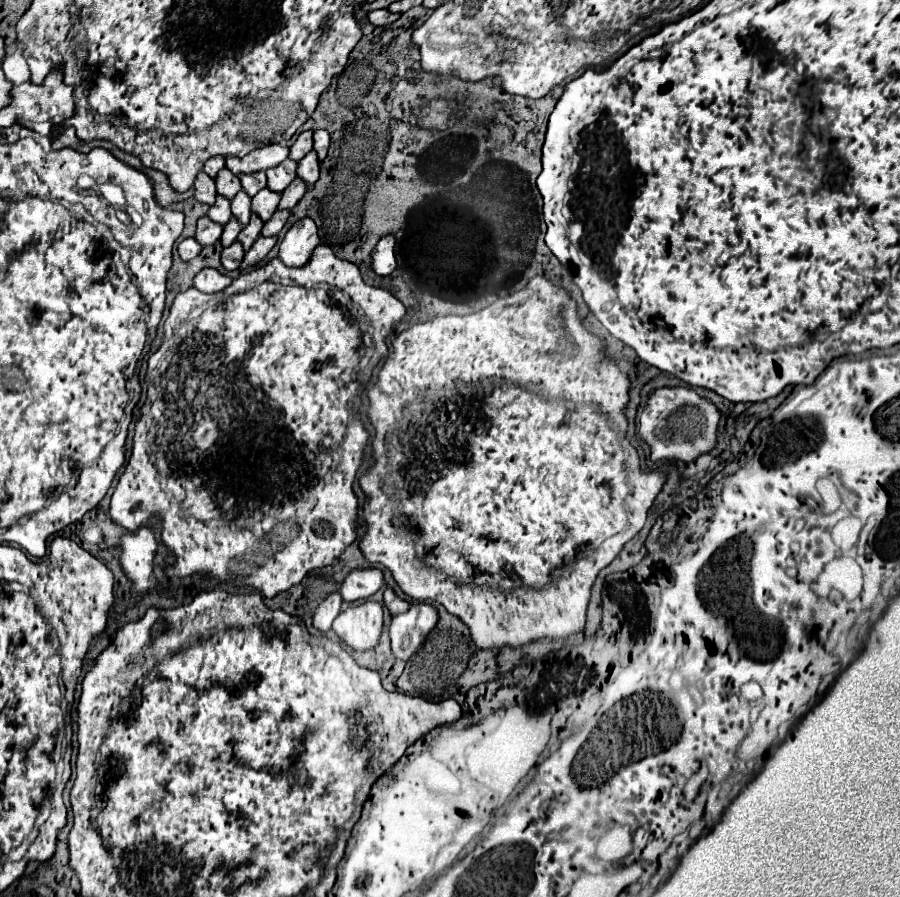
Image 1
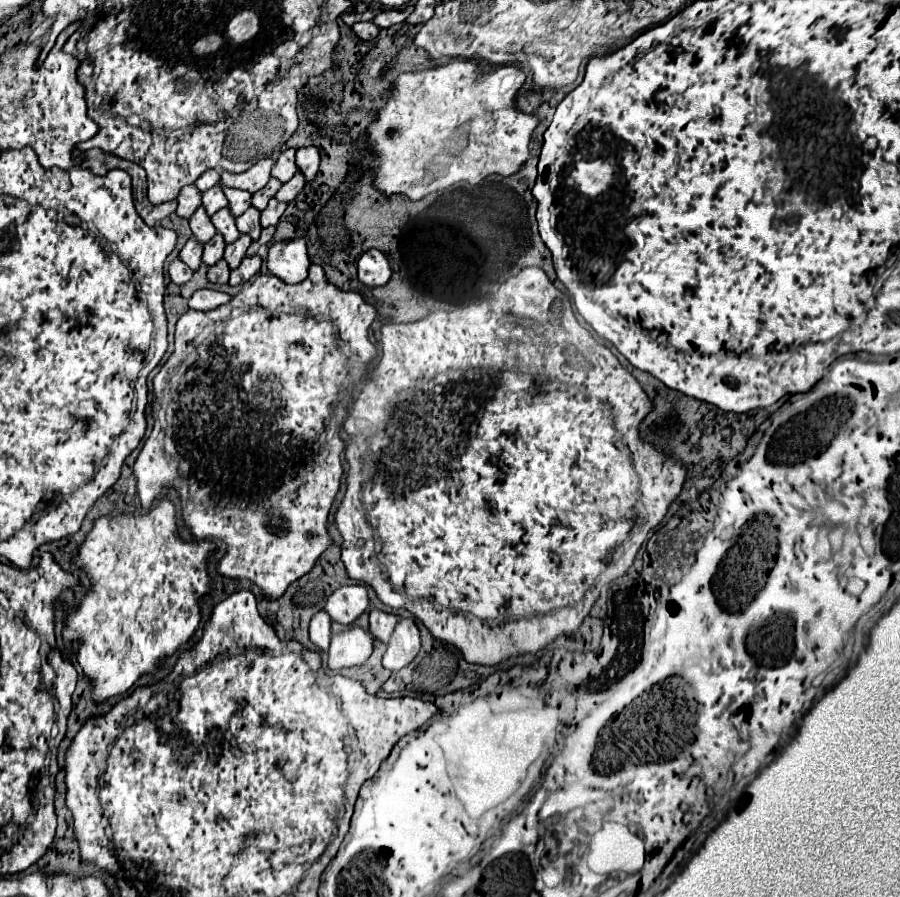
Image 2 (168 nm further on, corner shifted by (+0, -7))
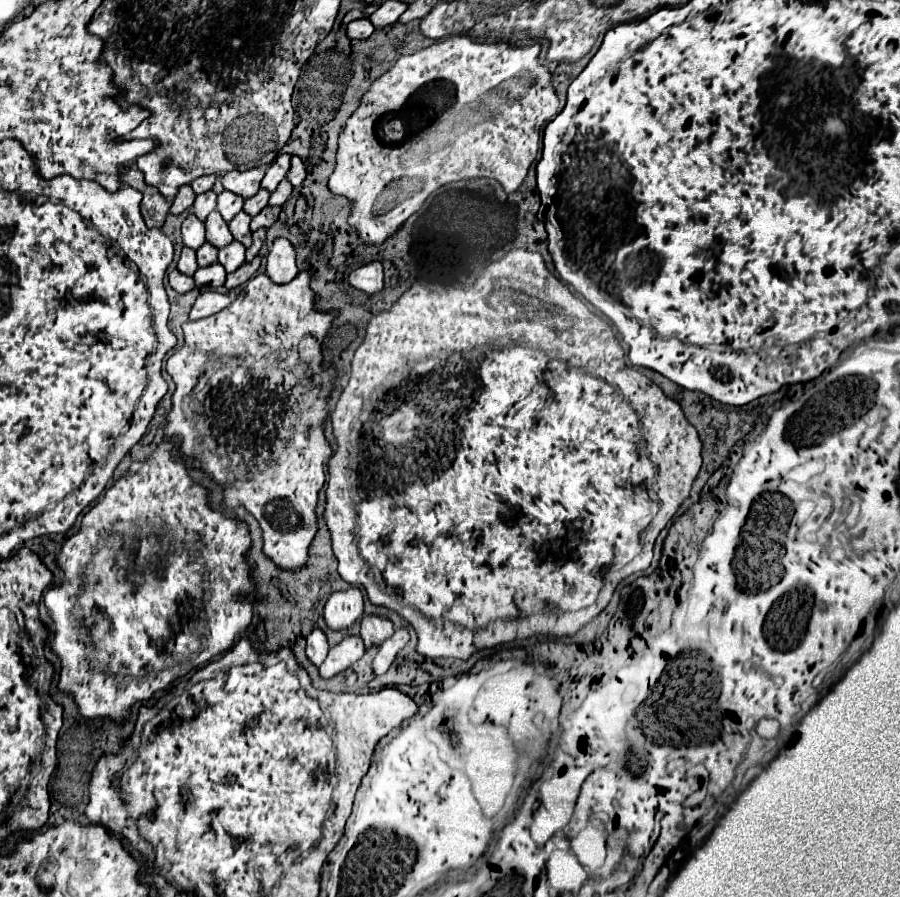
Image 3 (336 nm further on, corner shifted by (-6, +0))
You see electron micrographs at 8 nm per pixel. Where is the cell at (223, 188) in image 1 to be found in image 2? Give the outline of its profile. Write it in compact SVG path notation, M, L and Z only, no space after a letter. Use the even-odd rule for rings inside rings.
M216 185L216 187L208 189L208 191L204 191L202 193L202 205L208 211L208 215L214 215L222 207L226 207L228 205L228 199L224 195L224 187L222 185Z

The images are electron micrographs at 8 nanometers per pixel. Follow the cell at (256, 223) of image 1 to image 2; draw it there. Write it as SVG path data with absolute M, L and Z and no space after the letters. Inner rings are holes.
M240 235L240 239L238 239L236 243L230 243L230 245L226 247L224 259L228 261L230 269L236 269L236 267L240 265L240 261L244 259L246 249L250 247L250 243L252 243L252 237L250 237L250 235Z

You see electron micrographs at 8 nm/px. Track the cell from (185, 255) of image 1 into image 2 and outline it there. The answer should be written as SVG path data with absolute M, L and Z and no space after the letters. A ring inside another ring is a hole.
M176 257L172 263L170 263L170 267L168 267L168 273L170 273L170 279L174 281L174 283L178 283L178 285L184 285L190 277L192 277L192 269L180 259L180 257Z

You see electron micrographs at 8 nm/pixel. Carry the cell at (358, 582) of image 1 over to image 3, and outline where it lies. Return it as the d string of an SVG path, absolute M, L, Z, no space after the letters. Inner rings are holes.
M358 588L334 592L324 606L324 622L330 630L348 630L356 620L362 618L364 600Z

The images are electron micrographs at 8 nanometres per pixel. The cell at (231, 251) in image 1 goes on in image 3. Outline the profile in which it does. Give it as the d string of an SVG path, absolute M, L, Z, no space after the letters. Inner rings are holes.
M216 262L216 264L212 264L212 266L198 268L196 274L194 274L192 278L194 278L194 284L196 284L198 288L202 288L202 286L218 288L218 286L224 284L224 280L226 280L226 272L224 272L224 268Z

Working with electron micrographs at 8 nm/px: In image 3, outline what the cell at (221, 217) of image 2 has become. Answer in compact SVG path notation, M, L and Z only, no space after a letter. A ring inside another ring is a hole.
M210 212L210 216L204 222L206 228L206 242L214 244L214 248L224 248L228 246L234 238L230 236L228 224L222 220L222 216L218 216L218 212Z

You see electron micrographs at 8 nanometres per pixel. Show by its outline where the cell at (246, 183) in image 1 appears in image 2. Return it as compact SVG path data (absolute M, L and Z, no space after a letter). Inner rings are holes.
M226 189L224 195L228 197L228 207L232 211L232 215L242 215L250 205L252 205L252 193L244 191L244 189Z

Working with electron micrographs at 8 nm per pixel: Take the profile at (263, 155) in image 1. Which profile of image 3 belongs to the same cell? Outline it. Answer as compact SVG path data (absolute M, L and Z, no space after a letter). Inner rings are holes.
M252 168L252 170L244 170L244 172L228 172L222 178L222 186L224 190L238 194L242 198L250 198L260 190L260 182L264 176L266 168Z

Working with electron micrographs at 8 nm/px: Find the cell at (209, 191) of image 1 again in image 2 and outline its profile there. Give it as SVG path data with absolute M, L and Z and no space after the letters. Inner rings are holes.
M186 185L182 187L180 195L178 195L178 209L176 213L180 217L192 217L194 211L202 205L202 193L194 187L194 185Z

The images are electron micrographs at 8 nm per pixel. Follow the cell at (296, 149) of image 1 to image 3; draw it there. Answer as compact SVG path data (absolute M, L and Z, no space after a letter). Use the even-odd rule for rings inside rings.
M280 154L280 156L270 164L270 168L266 170L266 176L264 176L264 180L262 180L262 188L264 188L264 190L274 192L274 188L276 188L276 186L280 184L280 180L284 180L284 176L286 176L286 168L290 168L288 162L290 162L290 156L288 156L288 154Z

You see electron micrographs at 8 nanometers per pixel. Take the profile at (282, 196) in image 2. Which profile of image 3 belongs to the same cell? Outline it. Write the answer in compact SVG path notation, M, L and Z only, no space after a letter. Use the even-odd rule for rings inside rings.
M282 180L282 182L278 184L278 188L270 194L268 204L270 204L270 206L282 206L282 204L288 200L290 192L292 192L292 186L290 186L286 180Z

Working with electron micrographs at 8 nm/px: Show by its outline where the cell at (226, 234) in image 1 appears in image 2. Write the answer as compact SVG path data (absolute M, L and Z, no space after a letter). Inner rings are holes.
M216 233L206 245L204 245L204 255L202 255L202 261L206 265L214 265L222 259L224 255L224 249L226 249L226 243L224 243L224 237L220 233Z

